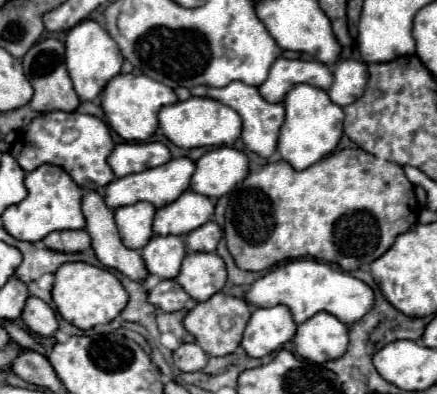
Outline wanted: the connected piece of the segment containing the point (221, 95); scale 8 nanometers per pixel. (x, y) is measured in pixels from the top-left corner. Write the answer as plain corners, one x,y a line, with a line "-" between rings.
233,81
229,83
227,87
223,89
215,89
215,87
193,87
191,93
195,97
209,97
209,99
215,99
231,109
235,109
241,119
243,119
243,133
241,133
241,139
243,143
247,145
249,151
261,155
261,157
271,157
277,149
277,137
279,137
279,127
283,123
283,117
285,117
285,109
281,103
267,103
259,89
257,87
251,87
251,85
245,85
241,81

